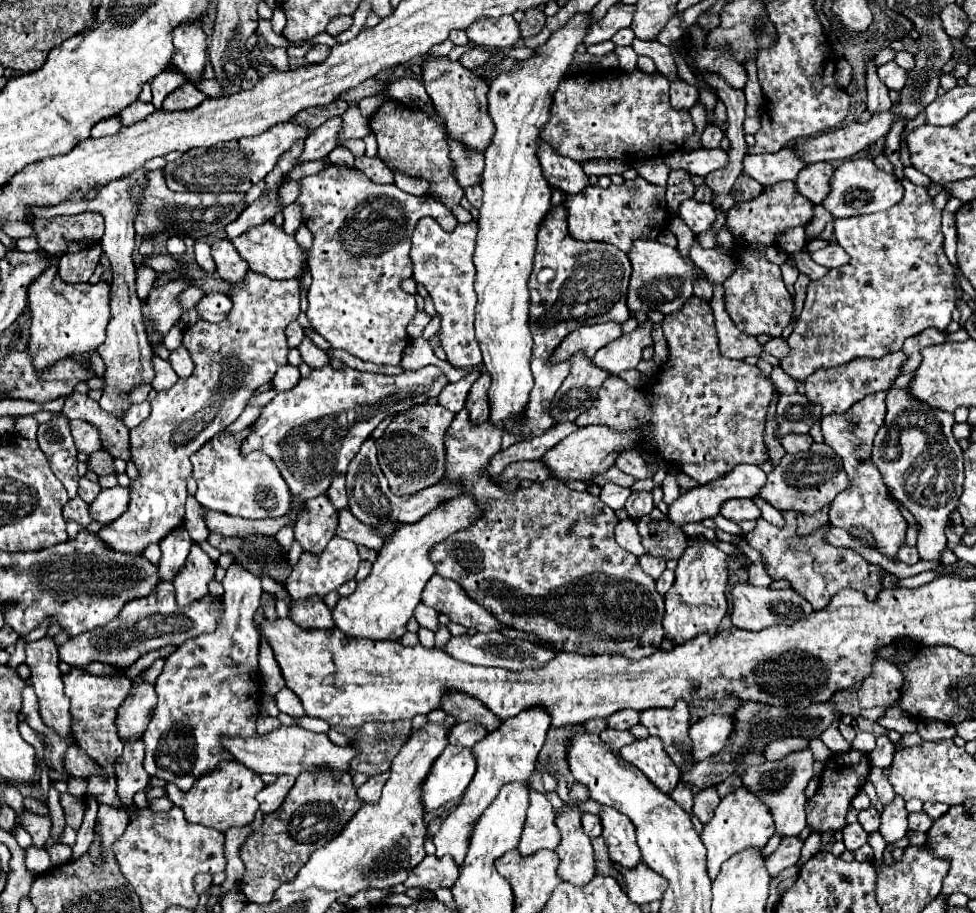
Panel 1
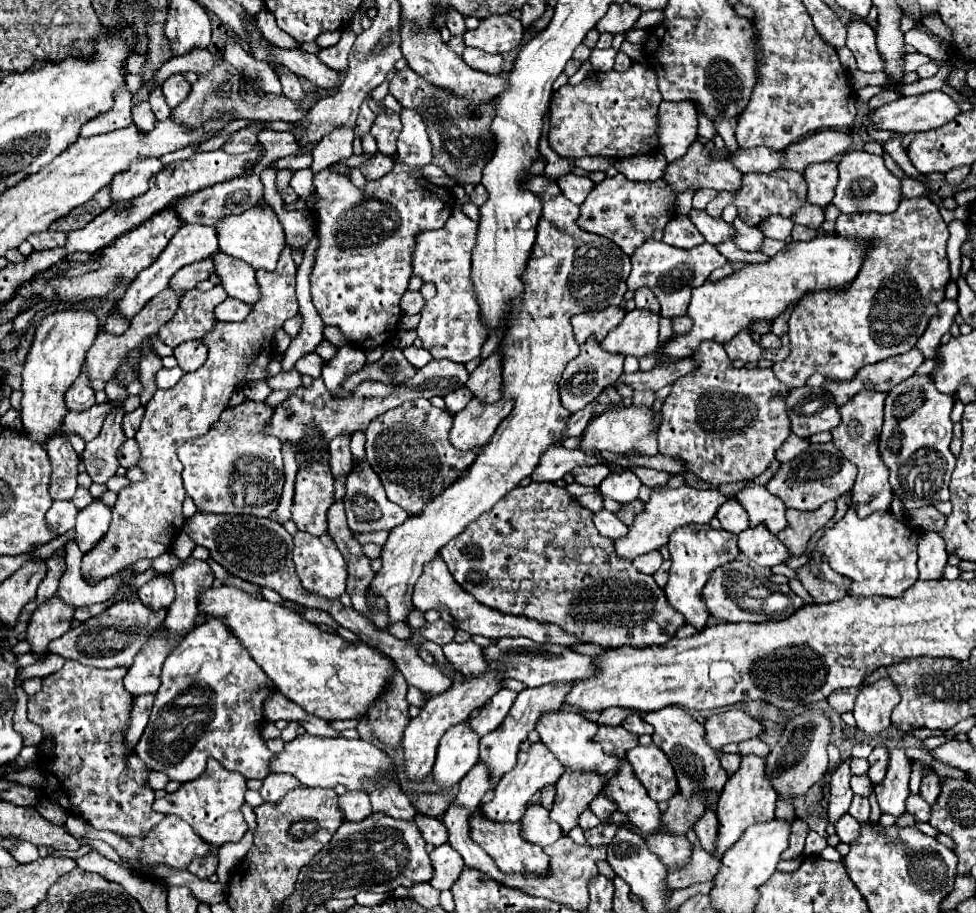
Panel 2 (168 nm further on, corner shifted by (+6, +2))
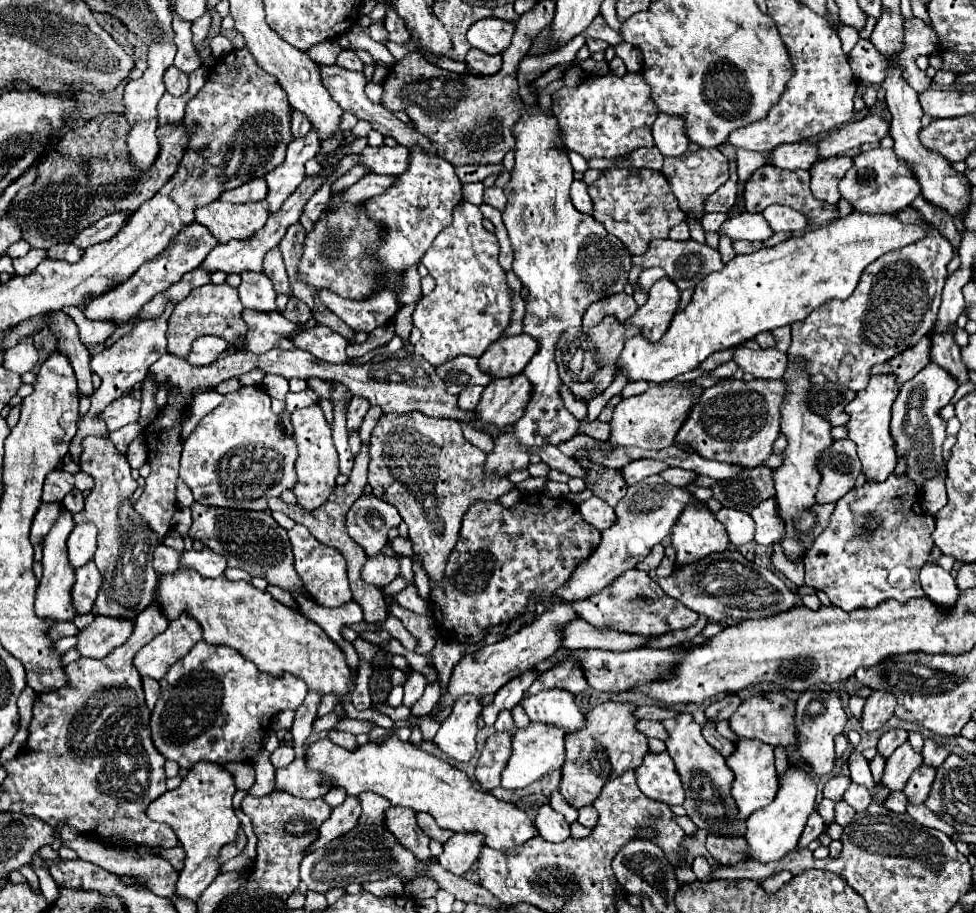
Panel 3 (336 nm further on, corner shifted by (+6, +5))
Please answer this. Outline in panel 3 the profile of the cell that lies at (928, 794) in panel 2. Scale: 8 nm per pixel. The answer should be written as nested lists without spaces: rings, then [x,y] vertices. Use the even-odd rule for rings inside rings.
[[[925,740],[925,746],[923,746],[921,756],[923,756],[923,764],[925,764],[925,766],[939,768],[939,766],[945,762],[945,758],[947,758],[949,754],[947,754],[947,750],[945,750],[943,746],[935,744],[933,740]]]

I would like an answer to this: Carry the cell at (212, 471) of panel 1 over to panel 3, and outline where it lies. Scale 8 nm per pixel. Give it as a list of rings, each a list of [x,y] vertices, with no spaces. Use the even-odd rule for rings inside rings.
[[[243,386],[241,390],[227,394],[225,400],[209,412],[189,434],[181,452],[181,472],[179,478],[191,488],[195,502],[205,506],[223,506],[223,508],[247,508],[247,510],[267,510],[267,500],[279,496],[283,490],[291,490],[295,482],[293,462],[297,458],[295,440],[285,436],[279,418],[271,412],[271,398],[259,386]],[[237,448],[247,448],[251,454],[235,456],[229,462],[229,452]]]

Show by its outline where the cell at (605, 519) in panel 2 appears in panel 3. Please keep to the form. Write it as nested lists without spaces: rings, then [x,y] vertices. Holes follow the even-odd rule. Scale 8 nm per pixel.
[[[593,496],[589,500],[585,500],[581,506],[581,516],[585,518],[585,522],[589,522],[591,526],[595,526],[597,530],[607,530],[609,526],[613,526],[615,522],[615,512],[613,508],[609,508],[605,502],[601,502],[601,498]]]

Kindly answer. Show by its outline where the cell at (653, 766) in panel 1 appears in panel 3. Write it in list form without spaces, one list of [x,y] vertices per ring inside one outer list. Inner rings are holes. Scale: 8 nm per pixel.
[[[649,752],[643,758],[643,764],[635,770],[635,776],[645,796],[657,802],[665,802],[669,806],[683,804],[685,794],[683,794],[681,778],[667,752],[659,752],[659,754]]]

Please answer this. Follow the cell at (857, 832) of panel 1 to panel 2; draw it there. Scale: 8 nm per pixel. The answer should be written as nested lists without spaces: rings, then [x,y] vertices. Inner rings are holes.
[[[845,813],[845,815],[835,823],[835,827],[837,827],[839,839],[841,839],[843,843],[847,843],[847,841],[853,841],[853,837],[857,837],[859,823],[857,823],[849,813]]]

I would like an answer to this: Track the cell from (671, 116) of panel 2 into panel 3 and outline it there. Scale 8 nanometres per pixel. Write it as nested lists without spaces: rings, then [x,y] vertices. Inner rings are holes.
[[[669,114],[657,116],[653,124],[653,138],[663,156],[681,156],[689,148],[685,122],[681,122],[681,118],[669,118]]]

